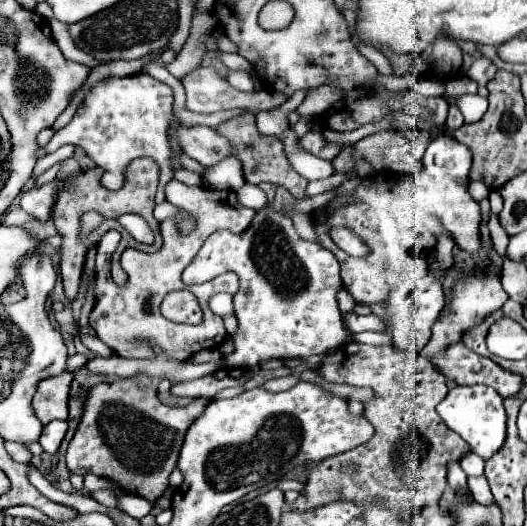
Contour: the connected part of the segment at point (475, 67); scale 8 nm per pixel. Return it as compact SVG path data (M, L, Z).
M479 57L479 59L469 67L467 77L473 79L477 85L487 85L487 83L495 77L495 73L497 73L495 65L493 65L489 59Z

